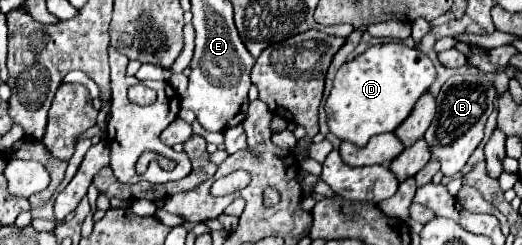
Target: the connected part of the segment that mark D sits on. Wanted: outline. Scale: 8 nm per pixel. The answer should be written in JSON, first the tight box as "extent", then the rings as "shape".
{"extent":[325,42,435,148],"shape":[[[403,42],[373,44],[339,68],[325,104],[329,130],[339,140],[363,148],[373,136],[393,132],[411,114],[415,102],[431,88],[435,78],[435,66],[415,48],[409,48]]]}

